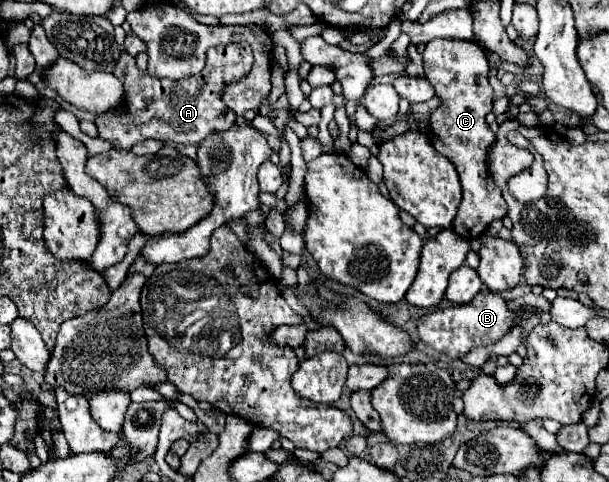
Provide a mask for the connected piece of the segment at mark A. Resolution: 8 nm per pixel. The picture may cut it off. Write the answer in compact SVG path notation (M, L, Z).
M246 42L208 50L204 70L188 80L150 76L146 70L136 68L132 54L122 52L120 60L116 62L114 76L124 84L124 102L118 110L110 110L96 118L100 138L112 140L114 146L122 150L130 150L134 144L144 140L200 146L208 136L230 130L236 124L236 114L224 104L222 92L228 84L248 76L250 68L252 50Z

